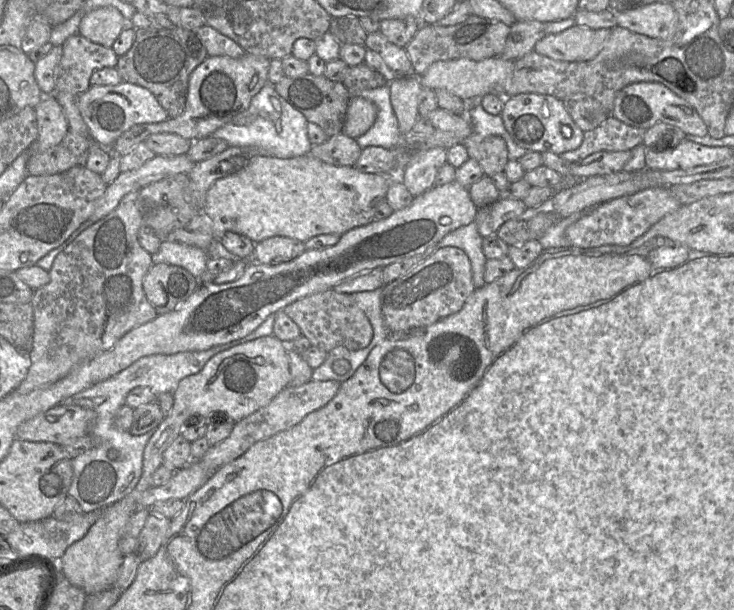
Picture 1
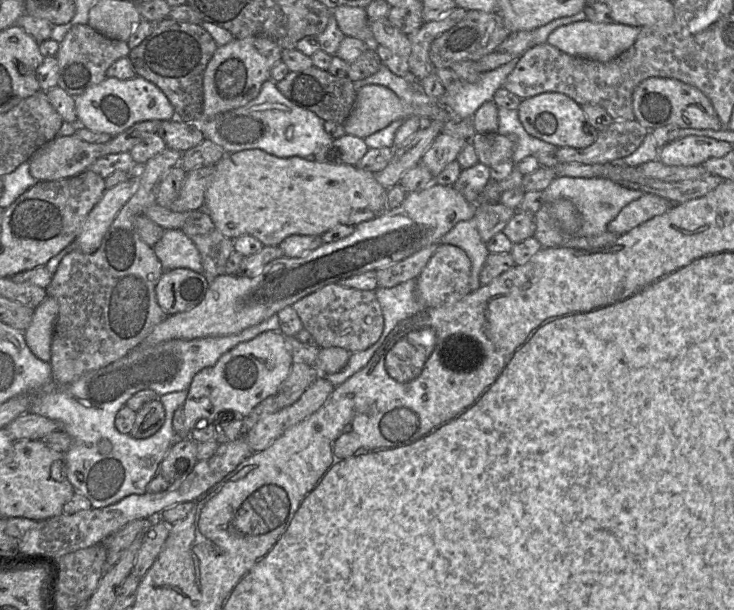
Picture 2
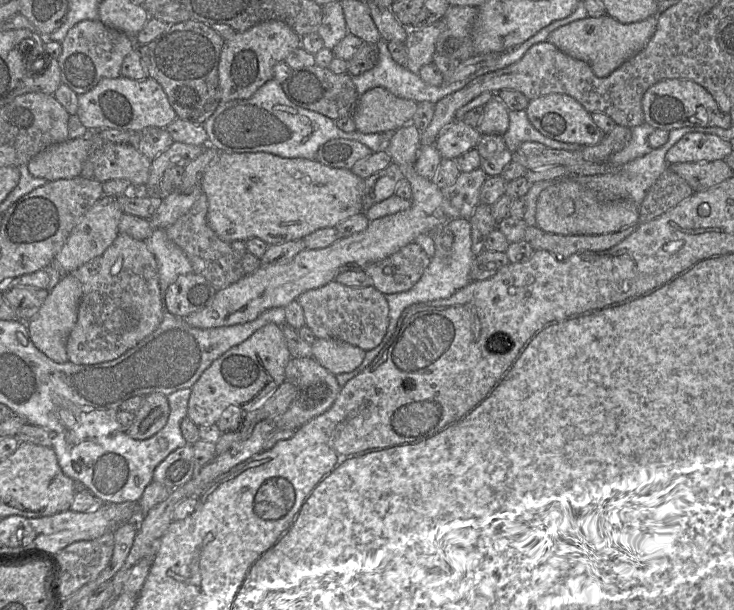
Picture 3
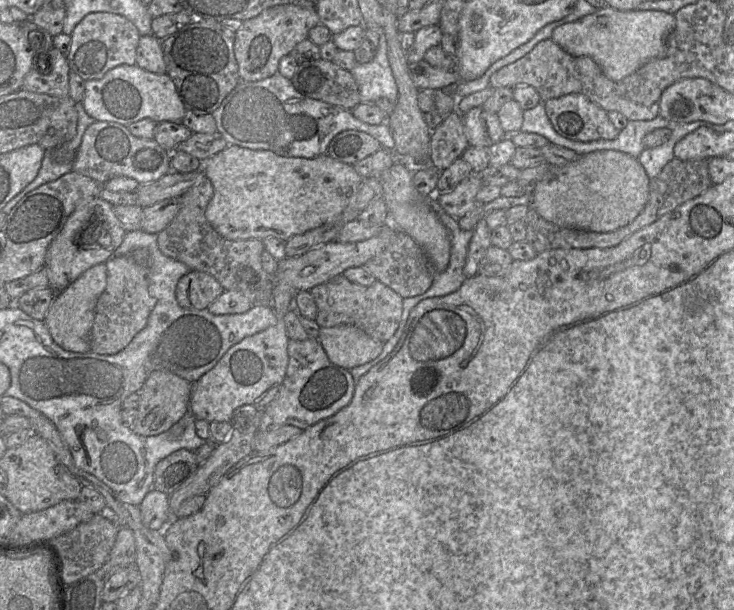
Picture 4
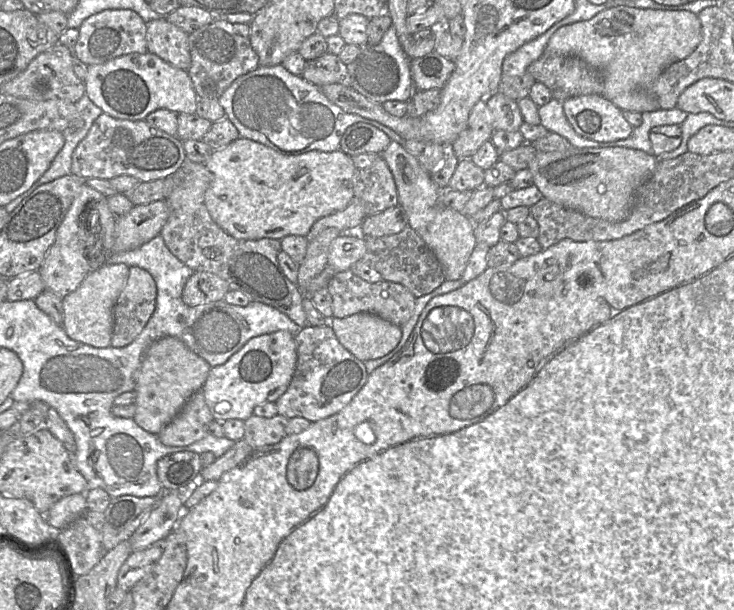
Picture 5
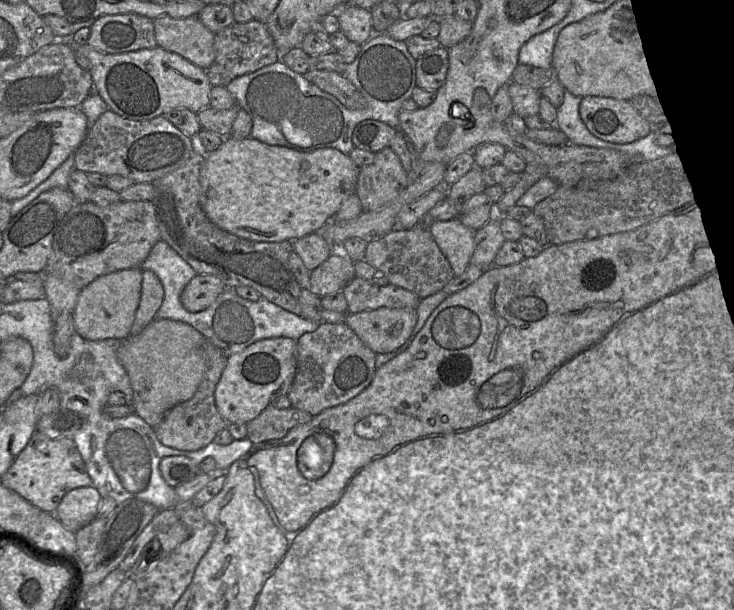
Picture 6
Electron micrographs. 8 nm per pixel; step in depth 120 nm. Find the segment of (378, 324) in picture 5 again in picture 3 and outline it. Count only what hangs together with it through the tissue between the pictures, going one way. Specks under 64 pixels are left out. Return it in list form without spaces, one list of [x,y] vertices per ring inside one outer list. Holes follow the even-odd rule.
[[[317,338],[312,344],[312,357],[334,375],[356,369],[365,354],[365,350],[335,339]]]

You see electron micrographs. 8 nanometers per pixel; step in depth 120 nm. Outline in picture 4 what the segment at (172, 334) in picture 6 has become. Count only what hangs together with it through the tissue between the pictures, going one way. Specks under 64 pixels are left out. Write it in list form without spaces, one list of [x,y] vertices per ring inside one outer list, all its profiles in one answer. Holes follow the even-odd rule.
[[[169,371],[152,372],[138,391],[137,416],[131,430],[139,436],[155,436],[169,430],[189,411],[192,387],[192,383]]]

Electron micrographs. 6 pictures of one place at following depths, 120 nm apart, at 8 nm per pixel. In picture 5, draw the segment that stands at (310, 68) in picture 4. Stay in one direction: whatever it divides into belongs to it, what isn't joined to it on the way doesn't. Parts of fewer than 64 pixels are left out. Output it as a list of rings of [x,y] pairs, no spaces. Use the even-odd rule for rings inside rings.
[[[329,52],[315,59],[306,60],[301,76],[318,87],[331,83],[351,86],[347,65],[340,60],[338,55]]]

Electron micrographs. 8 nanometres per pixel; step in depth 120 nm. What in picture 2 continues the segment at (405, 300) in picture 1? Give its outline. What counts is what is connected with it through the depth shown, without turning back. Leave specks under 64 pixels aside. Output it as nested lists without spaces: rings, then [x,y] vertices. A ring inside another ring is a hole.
[[[439,244],[427,265],[416,278],[416,297],[426,308],[449,306],[471,292],[469,289],[471,261],[459,247],[450,244]]]

